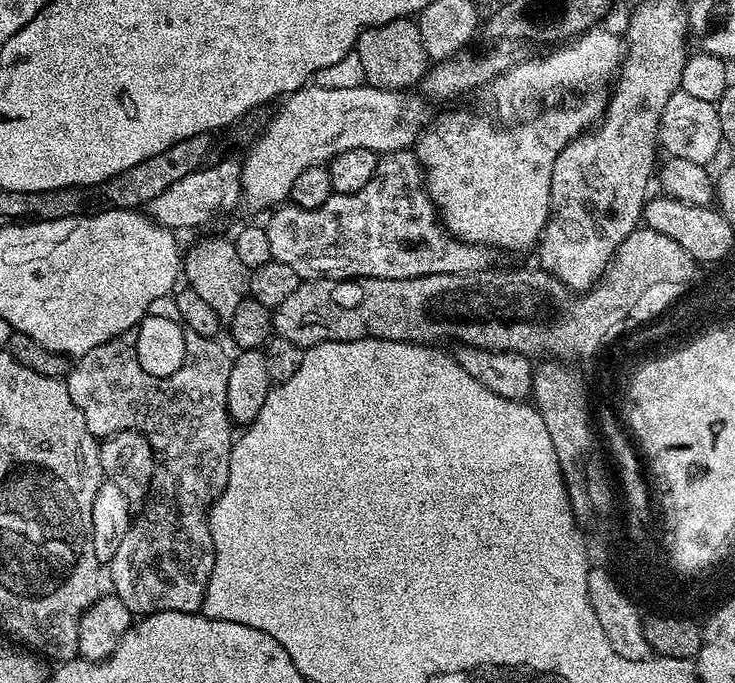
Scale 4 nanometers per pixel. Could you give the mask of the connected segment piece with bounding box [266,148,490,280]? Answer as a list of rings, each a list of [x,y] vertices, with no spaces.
[[[403,148],[397,152],[383,153],[377,159],[376,173],[362,190],[354,194],[333,192],[322,206],[300,208],[288,202],[277,207],[266,221],[272,259],[292,267],[304,280],[335,278],[346,280],[369,276],[370,278],[422,278],[430,274],[462,274],[482,272],[489,267],[489,249],[482,244],[468,244],[449,234],[438,219],[436,207],[428,196],[415,151]]]

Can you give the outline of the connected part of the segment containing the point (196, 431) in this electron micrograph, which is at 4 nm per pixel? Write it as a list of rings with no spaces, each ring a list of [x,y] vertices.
[[[190,330],[190,338],[182,346],[180,364],[168,374],[150,372],[150,380],[156,380],[152,386],[146,382],[136,384],[136,378],[132,376],[134,372],[124,376],[124,370],[134,366],[130,360],[128,364],[122,360],[122,376],[118,376],[114,362],[114,350],[118,350],[118,344],[112,340],[102,346],[94,346],[94,350],[79,357],[66,377],[70,398],[74,398],[74,406],[82,410],[86,426],[90,426],[90,434],[107,438],[115,432],[141,432],[150,442],[152,455],[156,457],[148,499],[128,525],[126,538],[122,538],[118,554],[114,554],[110,565],[111,591],[140,618],[151,616],[153,612],[199,613],[204,607],[204,595],[214,570],[216,553],[214,538],[210,534],[208,510],[226,490],[234,443],[234,425],[226,408],[226,386],[230,383],[232,360],[216,343],[213,337],[194,334],[194,330]]]

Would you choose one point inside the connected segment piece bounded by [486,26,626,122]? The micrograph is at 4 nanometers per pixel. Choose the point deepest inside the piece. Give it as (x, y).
(596, 54)

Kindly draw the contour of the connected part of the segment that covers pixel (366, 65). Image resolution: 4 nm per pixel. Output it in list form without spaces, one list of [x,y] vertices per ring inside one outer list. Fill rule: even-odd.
[[[412,18],[386,22],[376,28],[367,28],[356,39],[354,54],[358,62],[362,62],[365,81],[374,88],[411,89],[419,85],[430,67],[426,46],[422,46],[420,25]]]

